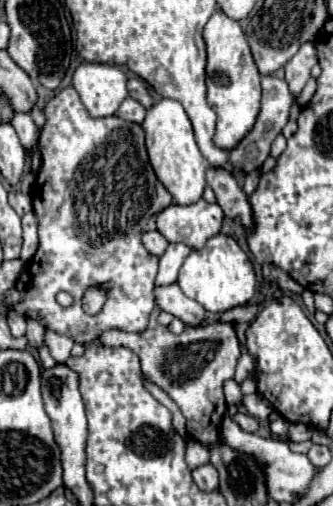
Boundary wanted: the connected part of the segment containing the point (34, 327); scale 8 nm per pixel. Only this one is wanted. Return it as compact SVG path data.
M26 317L26 323L28 323L28 333L36 333L36 343L30 343L30 345L40 347L44 343L44 327L42 327L42 323L32 319L32 317Z

